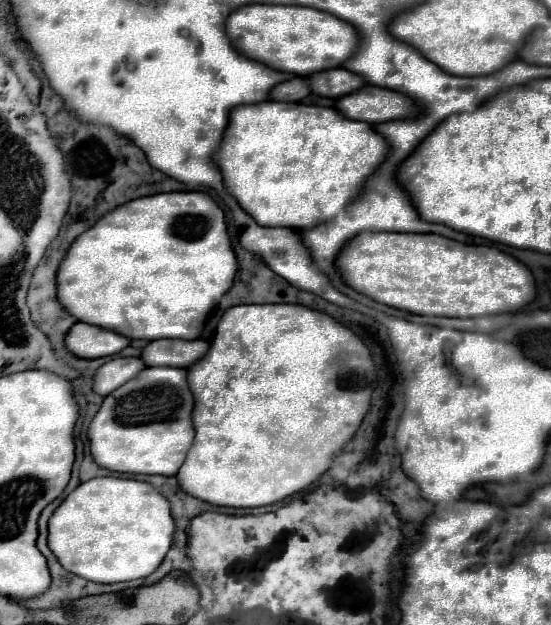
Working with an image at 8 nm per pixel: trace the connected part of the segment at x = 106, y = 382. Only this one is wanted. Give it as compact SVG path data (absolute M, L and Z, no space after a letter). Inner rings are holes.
M131 357L131 359L111 359L105 365L101 365L93 377L93 391L97 395L107 395L113 389L121 387L125 381L133 379L141 369L143 369L143 361L139 357Z

